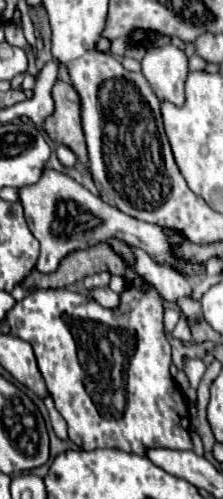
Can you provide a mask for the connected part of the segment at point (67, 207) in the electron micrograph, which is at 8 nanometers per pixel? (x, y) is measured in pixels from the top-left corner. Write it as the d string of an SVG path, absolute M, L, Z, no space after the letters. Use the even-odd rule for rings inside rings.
M46 168L42 178L36 184L20 188L20 202L24 206L24 216L26 216L28 228L40 242L40 258L36 264L38 272L50 274L50 272L54 272L54 268L58 268L60 260L66 258L70 252L90 248L94 244L106 242L108 238L120 238L120 240L128 242L130 246L142 248L154 262L168 264L172 268L180 268L186 276L204 272L200 264L190 264L190 262L184 262L182 258L174 256L174 246L170 244L170 240L166 238L166 234L162 232L160 226L146 224L142 220L134 220L132 216L126 216L118 208L114 208L114 206L106 204L104 200L100 200L98 196L90 194L82 184L78 184L76 180L72 180L70 176L66 176L62 172Z

